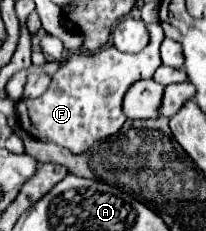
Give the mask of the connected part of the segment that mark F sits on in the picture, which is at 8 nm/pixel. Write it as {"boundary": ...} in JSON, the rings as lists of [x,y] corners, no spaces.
{"boundary":[[[148,24],[150,44],[140,54],[118,52],[112,48],[102,48],[94,54],[76,54],[64,62],[52,76],[48,90],[34,100],[20,100],[16,104],[20,126],[40,142],[54,142],[68,148],[72,154],[84,154],[94,142],[116,134],[126,116],[122,112],[122,98],[130,84],[138,78],[152,78],[160,62],[160,44],[164,32],[160,24]]]}

